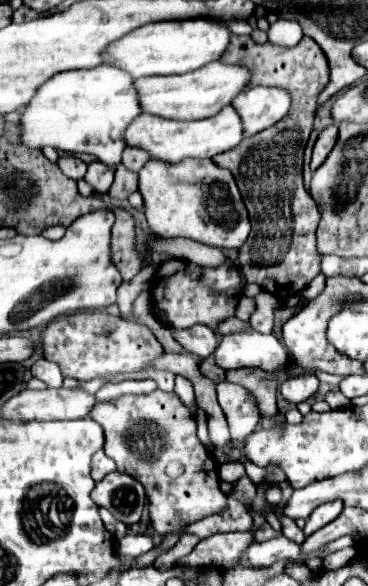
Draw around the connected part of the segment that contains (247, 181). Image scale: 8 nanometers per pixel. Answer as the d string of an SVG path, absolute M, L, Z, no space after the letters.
M238 35L232 37L232 45L228 47L228 53L224 53L222 61L224 63L240 61L242 65L248 65L248 69L256 73L256 77L252 77L252 85L248 87L274 85L284 87L292 93L292 109L288 111L288 117L284 117L284 121L256 133L254 137L244 139L242 145L238 145L236 149L230 149L214 157L216 163L232 171L250 213L252 231L246 243L238 249L240 273L244 275L246 283L256 283L266 293L280 295L284 291L284 297L290 297L300 293L320 273L320 255L316 253L316 227L320 221L320 211L302 183L302 155L312 131L312 121L316 115L316 99L320 91L328 85L328 61L318 43L310 37L302 37L302 41L296 47L278 47L272 43L260 45L252 37L238 37Z

